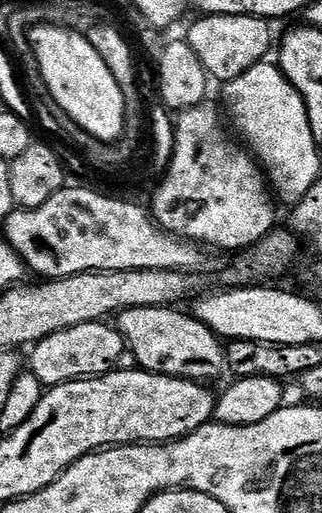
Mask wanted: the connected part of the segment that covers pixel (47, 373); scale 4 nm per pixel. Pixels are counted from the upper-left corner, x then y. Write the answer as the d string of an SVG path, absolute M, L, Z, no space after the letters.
M92 321L79 327L55 331L55 335L47 335L47 339L36 342L31 349L33 354L27 357L27 365L42 386L52 387L68 381L80 381L90 375L112 373L119 355L126 349L126 339L118 328L105 321Z

